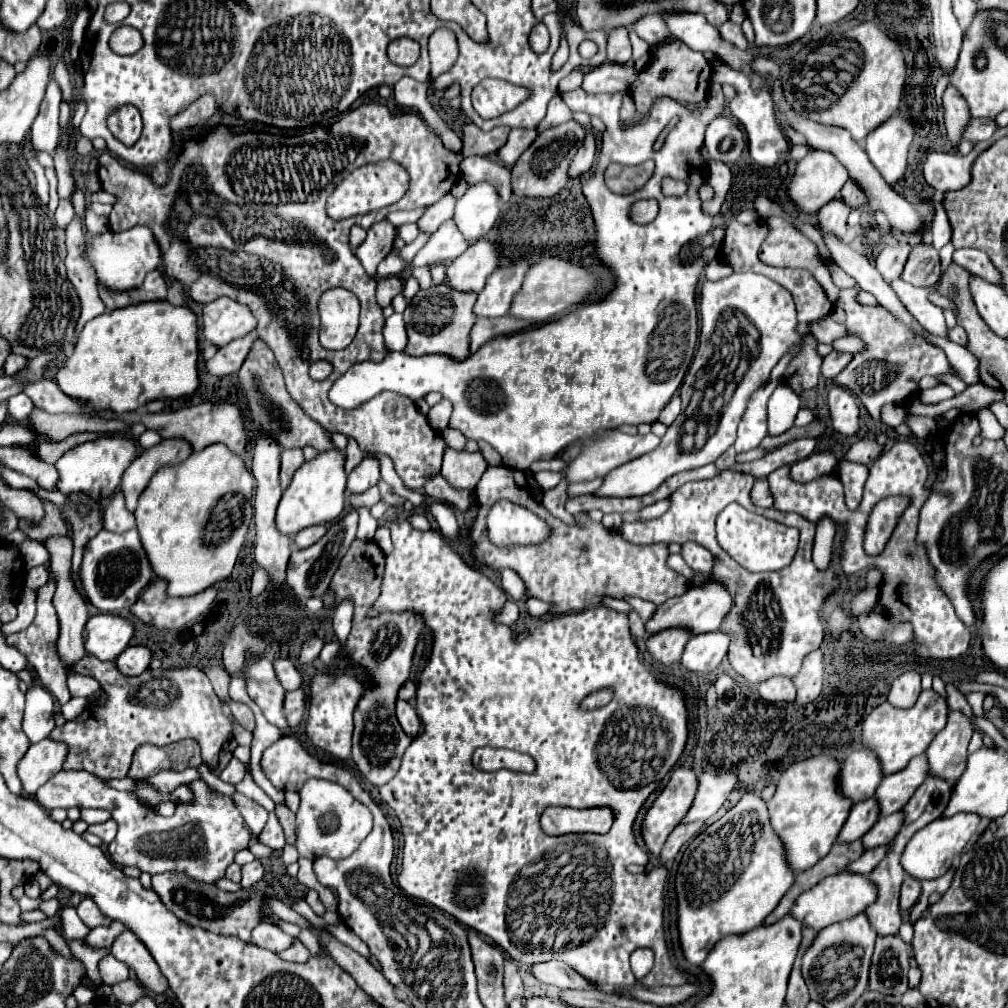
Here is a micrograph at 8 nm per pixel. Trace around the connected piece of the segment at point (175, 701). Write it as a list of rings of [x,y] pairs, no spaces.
[[[90,655],[84,657],[84,663],[76,663],[74,665],[74,671],[76,673],[82,673],[82,675],[90,675],[94,677],[100,687],[106,691],[108,695],[108,701],[106,705],[102,707],[94,707],[92,713],[86,709],[78,719],[72,719],[68,721],[64,727],[62,727],[62,733],[60,733],[60,727],[56,727],[50,737],[56,739],[56,741],[64,741],[68,745],[68,757],[66,757],[66,763],[63,765],[63,769],[70,771],[70,769],[84,769],[84,771],[90,771],[90,773],[96,773],[98,777],[108,777],[108,779],[114,779],[114,777],[126,777],[128,775],[128,765],[130,765],[130,759],[134,755],[134,749],[142,743],[150,743],[150,745],[156,745],[156,747],[164,747],[172,741],[180,741],[180,739],[186,739],[186,737],[192,737],[200,743],[202,747],[202,759],[206,765],[216,765],[216,759],[218,759],[218,751],[222,749],[224,741],[230,737],[234,725],[232,721],[223,714],[220,699],[218,695],[214,693],[212,689],[212,683],[208,681],[208,677],[194,665],[188,665],[188,667],[182,667],[182,669],[146,669],[142,675],[138,677],[124,677],[118,669],[116,669],[116,663],[110,661],[110,663],[104,663],[100,659],[94,659]]]

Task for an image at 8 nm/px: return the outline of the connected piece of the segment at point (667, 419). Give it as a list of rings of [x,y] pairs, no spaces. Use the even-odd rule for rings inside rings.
[[[676,393],[676,395],[672,397],[672,401],[662,409],[658,421],[664,423],[664,425],[672,425],[672,421],[674,421],[678,415],[680,415],[680,395]]]

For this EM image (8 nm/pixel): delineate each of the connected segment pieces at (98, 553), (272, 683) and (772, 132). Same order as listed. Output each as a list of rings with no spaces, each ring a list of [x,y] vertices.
[[[136,529],[124,533],[100,531],[94,539],[88,541],[84,549],[84,559],[80,567],[80,583],[86,591],[86,599],[102,613],[120,613],[136,601],[138,593],[152,579],[152,569],[142,549]]]
[[[260,657],[248,659],[248,667],[244,671],[244,679],[248,683],[248,695],[256,701],[267,721],[280,730],[288,728],[283,714],[284,687],[280,685],[274,665]]]
[[[726,65],[714,67],[712,79],[720,79],[720,81],[724,81],[724,83],[728,83],[728,85],[732,85],[736,89],[736,95],[728,103],[728,109],[730,109],[732,117],[736,117],[744,125],[744,129],[748,133],[750,157],[760,165],[776,165],[780,161],[780,157],[784,153],[788,153],[790,147],[788,147],[788,141],[784,137],[784,131],[780,129],[780,125],[776,121],[770,93],[764,93],[764,89],[752,89],[750,75],[746,75],[742,71],[736,71],[736,69],[728,69]]]

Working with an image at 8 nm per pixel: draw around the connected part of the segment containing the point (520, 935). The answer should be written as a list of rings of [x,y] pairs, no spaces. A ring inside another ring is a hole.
[[[406,519],[394,521],[390,525],[392,531],[392,541],[394,541],[394,551],[390,557],[386,557],[386,569],[384,569],[384,579],[382,579],[382,593],[378,601],[372,605],[368,617],[376,617],[382,611],[414,611],[424,619],[424,625],[432,631],[434,643],[432,643],[432,653],[428,657],[428,663],[424,671],[420,673],[418,681],[418,693],[416,693],[416,713],[422,721],[422,731],[418,737],[410,743],[406,753],[402,755],[400,769],[392,781],[378,788],[381,799],[384,799],[398,815],[400,827],[404,833],[404,863],[402,871],[398,875],[398,885],[402,891],[406,891],[410,897],[422,899],[426,903],[436,905],[444,913],[456,917],[464,925],[480,931],[482,935],[488,935],[496,945],[500,945],[514,961],[550,961],[550,959],[560,959],[572,965],[582,977],[588,981],[596,983],[604,993],[616,993],[620,989],[628,989],[636,983],[634,973],[630,971],[630,953],[638,947],[648,947],[654,951],[654,967],[652,971],[640,981],[644,987],[658,987],[658,985],[684,985],[686,977],[670,965],[668,959],[668,947],[664,943],[664,929],[662,929],[662,909],[664,909],[664,885],[666,885],[666,867],[658,867],[658,871],[650,873],[638,873],[630,875],[626,871],[626,865],[630,863],[646,863],[648,853],[636,843],[632,835],[632,823],[636,819],[636,813],[640,811],[642,803],[648,799],[648,795],[656,789],[656,785],[670,773],[674,763],[678,761],[684,745],[686,745],[686,705],[684,705],[684,695],[668,687],[664,683],[658,683],[648,669],[642,665],[638,659],[634,641],[630,639],[630,629],[628,629],[628,615],[612,611],[608,607],[596,605],[592,609],[584,611],[572,611],[572,613],[560,613],[554,615],[550,621],[542,623],[534,633],[530,633],[524,641],[516,641],[512,629],[508,625],[496,623],[494,619],[498,613],[504,609],[506,601],[510,599],[504,589],[500,589],[494,581],[486,579],[482,573],[470,569],[458,553],[444,541],[444,537],[432,529],[432,531],[418,531],[414,529]],[[610,687],[614,691],[614,697],[608,705],[602,709],[592,709],[586,711],[579,707],[580,702],[600,689]],[[476,747],[504,747],[504,749],[516,749],[516,751],[526,751],[534,757],[536,769],[534,773],[516,773],[508,769],[498,769],[498,771],[480,771],[470,763],[470,753],[474,753]],[[550,806],[574,807],[574,809],[590,809],[590,807],[608,807],[614,813],[614,823],[612,829],[606,835],[562,835],[562,837],[550,837],[542,833],[538,819],[544,813],[544,809]],[[582,897],[592,897],[592,917],[582,917]]]

